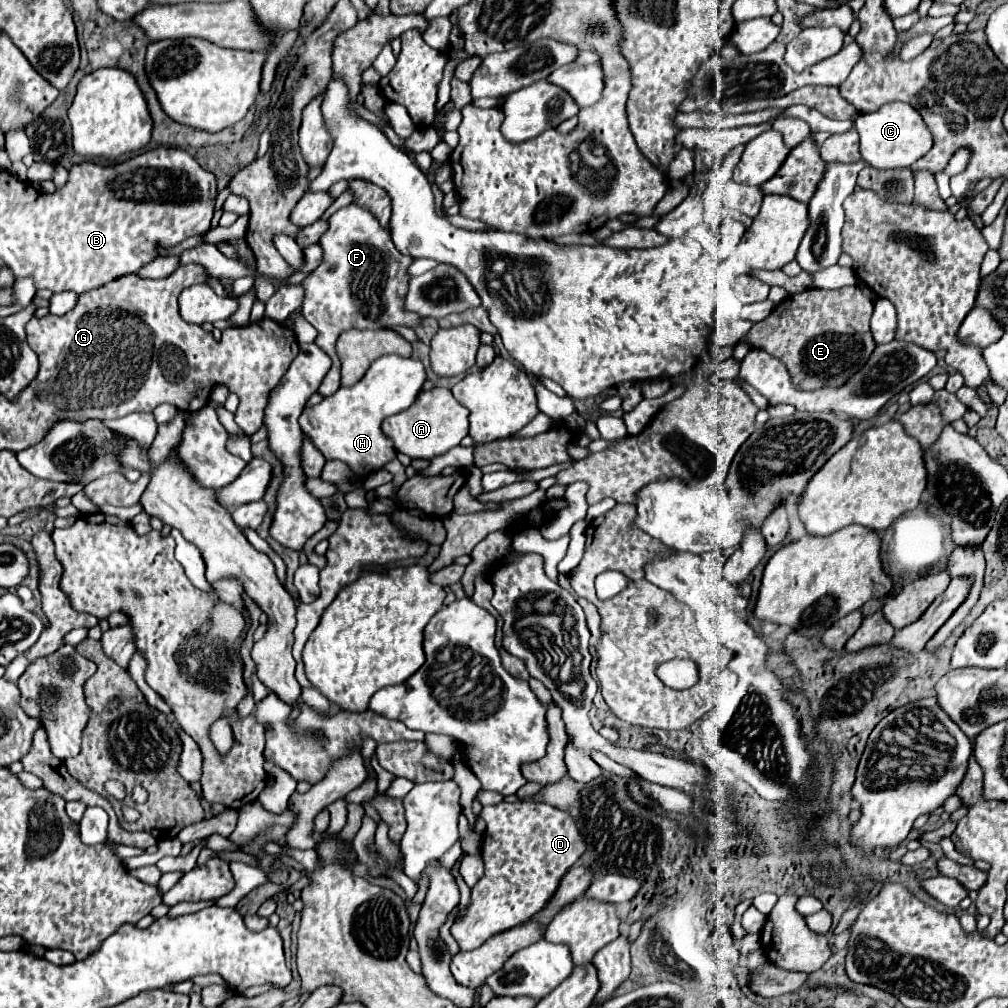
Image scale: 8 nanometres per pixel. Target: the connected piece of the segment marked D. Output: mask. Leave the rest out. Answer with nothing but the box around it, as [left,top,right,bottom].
[451,801,587,951]

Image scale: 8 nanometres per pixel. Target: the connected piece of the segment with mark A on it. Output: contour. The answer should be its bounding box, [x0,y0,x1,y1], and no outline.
[383,387,469,459]

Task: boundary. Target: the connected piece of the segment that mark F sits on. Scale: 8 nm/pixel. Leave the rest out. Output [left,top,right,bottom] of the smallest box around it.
[303,205,421,397]

